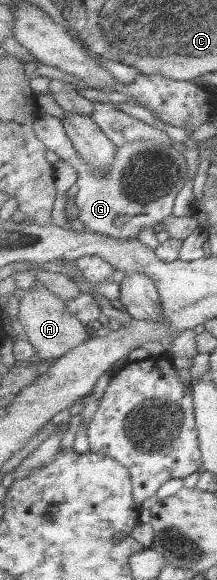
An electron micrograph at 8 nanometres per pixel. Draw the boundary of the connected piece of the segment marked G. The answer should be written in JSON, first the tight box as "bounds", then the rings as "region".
{"bounds":[35,114,189,240],"region":[[[41,114],[36,118],[35,133],[48,150],[76,169],[79,191],[74,202],[86,231],[128,240],[138,238],[144,228],[153,228],[171,216],[174,202],[188,178],[189,166],[184,152],[153,140],[131,142],[117,148],[115,161],[107,175],[97,175],[72,144],[62,122],[56,116]]]}

